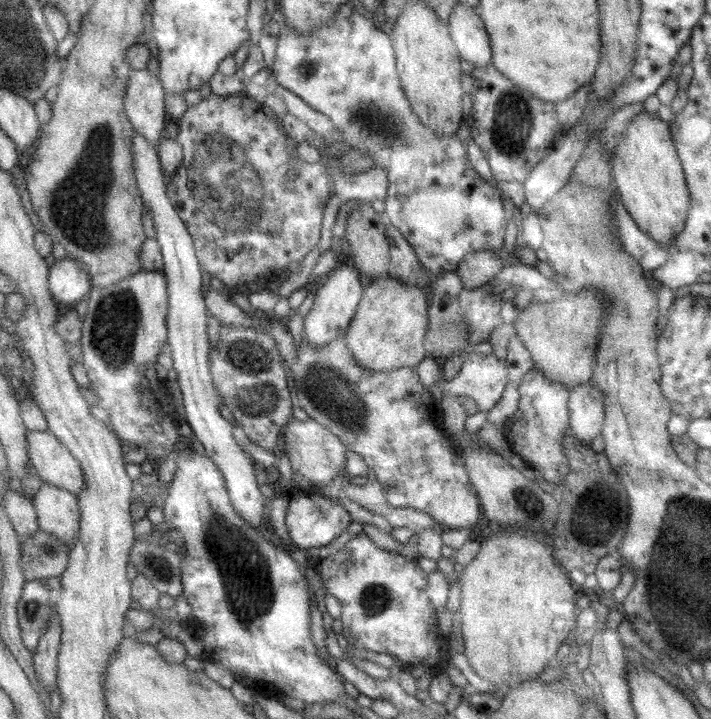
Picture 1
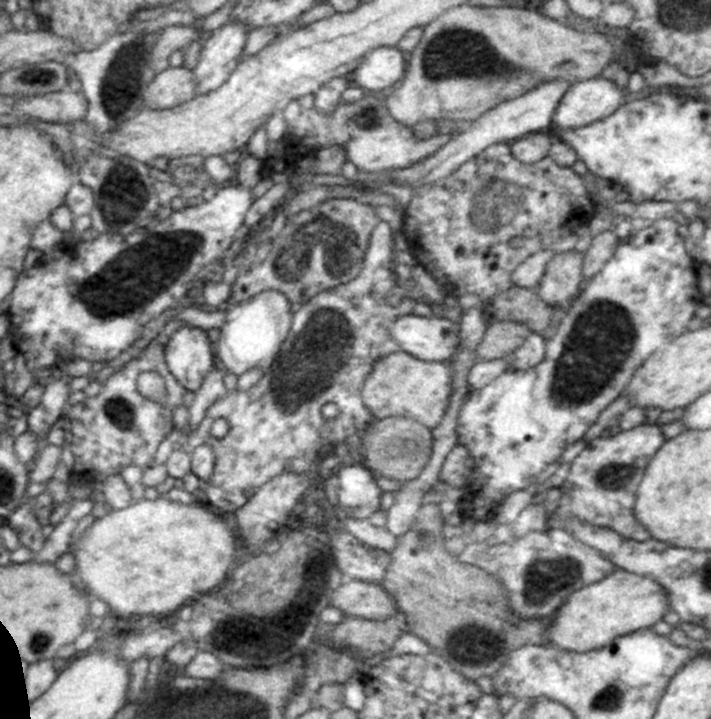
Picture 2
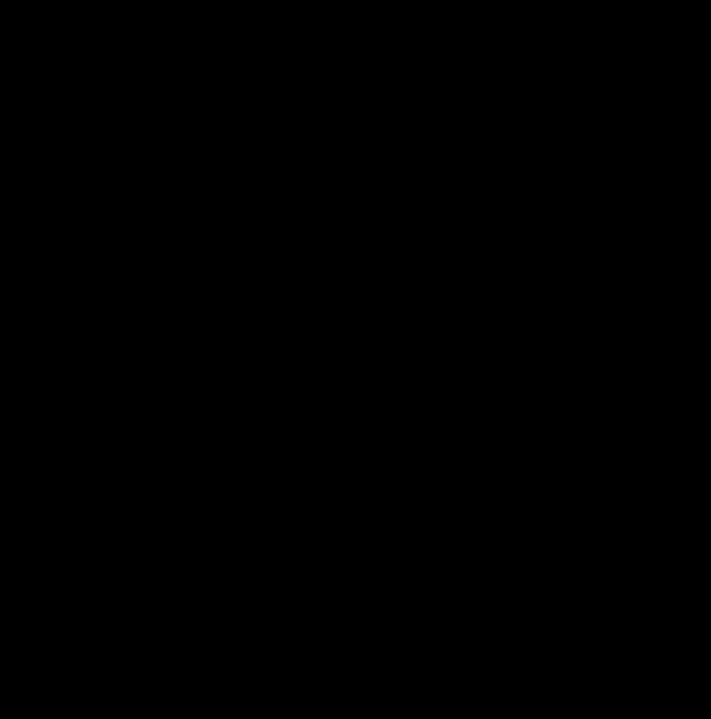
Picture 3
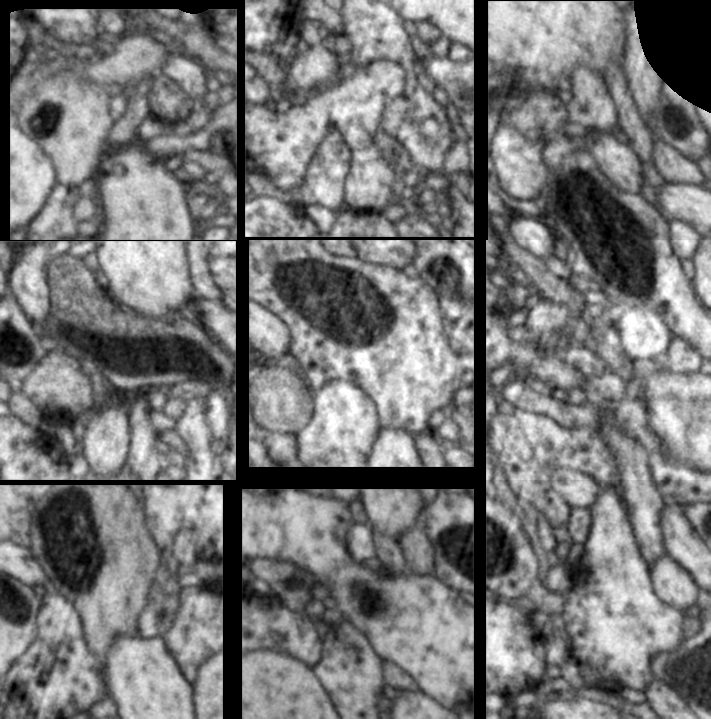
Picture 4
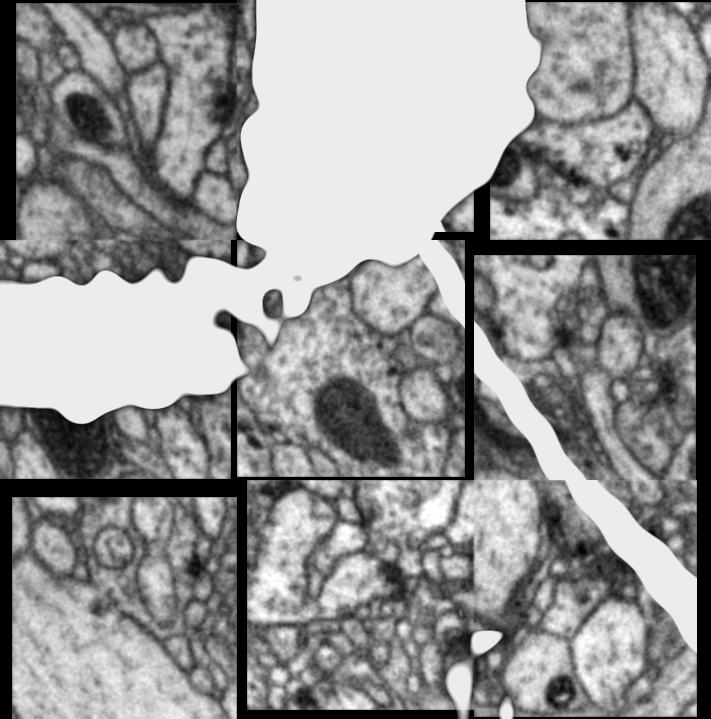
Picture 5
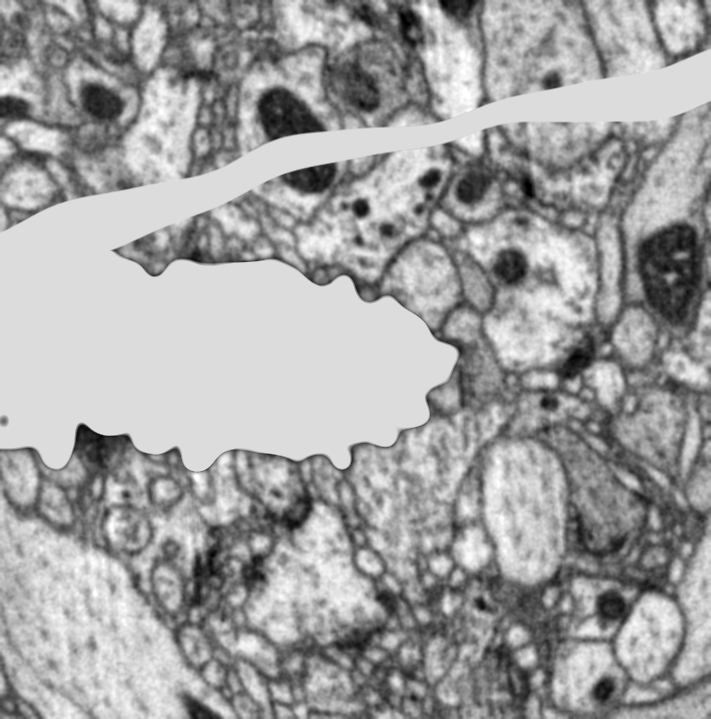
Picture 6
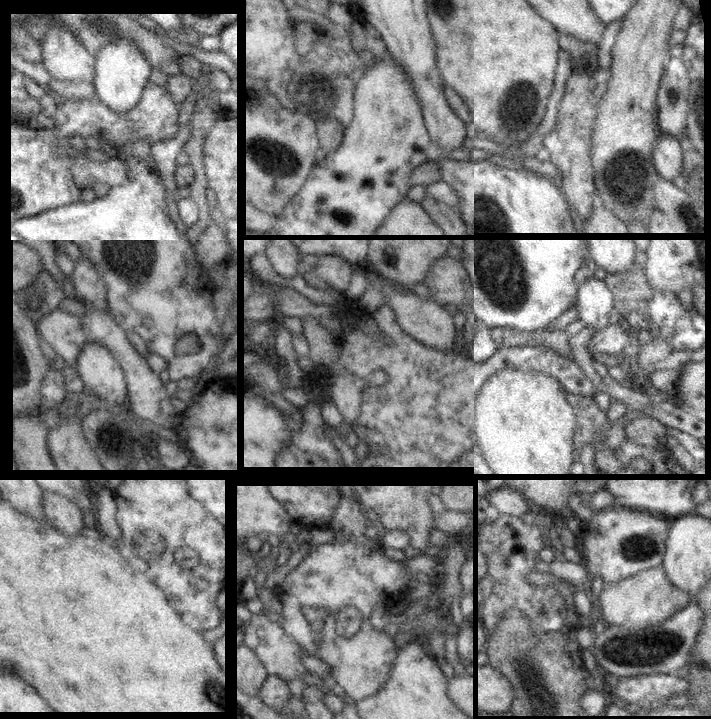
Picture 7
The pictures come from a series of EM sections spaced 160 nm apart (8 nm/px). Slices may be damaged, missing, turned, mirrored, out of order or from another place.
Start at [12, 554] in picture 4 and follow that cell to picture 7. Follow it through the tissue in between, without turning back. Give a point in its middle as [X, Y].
[667, 155]

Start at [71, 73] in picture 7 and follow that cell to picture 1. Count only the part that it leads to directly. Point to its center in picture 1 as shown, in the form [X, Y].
[144, 101]

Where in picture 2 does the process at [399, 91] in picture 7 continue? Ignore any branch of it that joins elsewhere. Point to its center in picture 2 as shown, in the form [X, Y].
[429, 339]

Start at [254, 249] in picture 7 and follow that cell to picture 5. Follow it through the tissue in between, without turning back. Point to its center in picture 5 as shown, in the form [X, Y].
[213, 195]

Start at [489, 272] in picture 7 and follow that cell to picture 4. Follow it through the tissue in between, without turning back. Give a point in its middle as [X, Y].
[457, 653]

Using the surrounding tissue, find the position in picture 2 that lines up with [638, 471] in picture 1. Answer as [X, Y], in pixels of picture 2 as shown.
[293, 657]

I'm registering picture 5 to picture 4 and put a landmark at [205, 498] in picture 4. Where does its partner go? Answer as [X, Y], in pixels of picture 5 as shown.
[522, 280]

